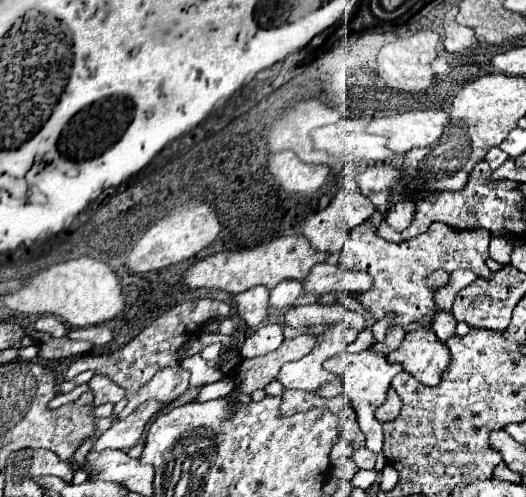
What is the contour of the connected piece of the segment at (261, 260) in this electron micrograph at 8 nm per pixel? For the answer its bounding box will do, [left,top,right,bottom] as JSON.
[182,236,328,294]

